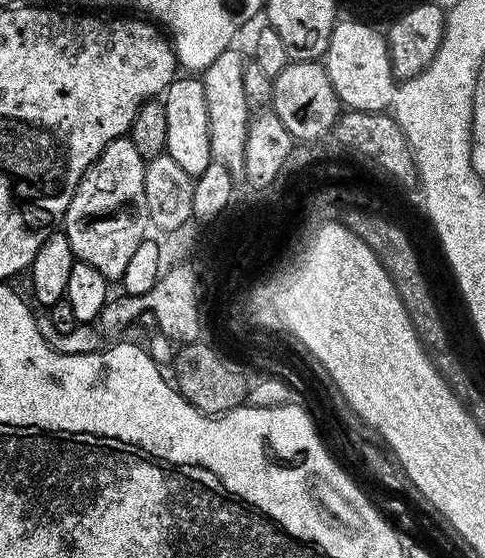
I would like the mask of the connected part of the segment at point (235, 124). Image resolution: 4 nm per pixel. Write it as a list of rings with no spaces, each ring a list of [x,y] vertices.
[[[237,47],[227,48],[214,58],[201,73],[203,90],[206,91],[207,117],[210,119],[210,150],[213,161],[238,170],[244,165],[245,142],[247,138],[250,109],[245,98],[243,75],[246,58],[237,51]]]

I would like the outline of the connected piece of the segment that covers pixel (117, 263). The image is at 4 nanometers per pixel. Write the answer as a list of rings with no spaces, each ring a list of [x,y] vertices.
[[[131,138],[110,142],[78,182],[62,221],[77,260],[94,266],[109,282],[123,281],[130,257],[150,232],[143,186],[145,163]]]

